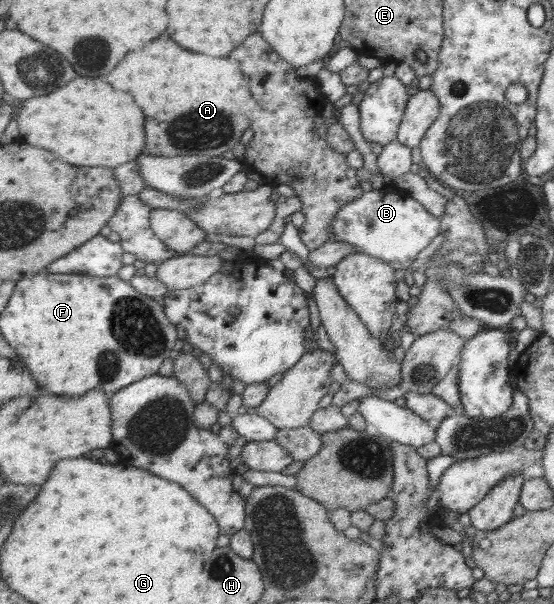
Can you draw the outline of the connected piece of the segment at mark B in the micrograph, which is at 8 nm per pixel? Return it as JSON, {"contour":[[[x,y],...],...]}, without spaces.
{"contour":[[[387,182],[382,189],[372,189],[345,203],[331,219],[329,242],[349,242],[355,253],[369,254],[383,260],[394,270],[406,269],[417,254],[440,232],[440,218],[427,211],[411,194]]]}

